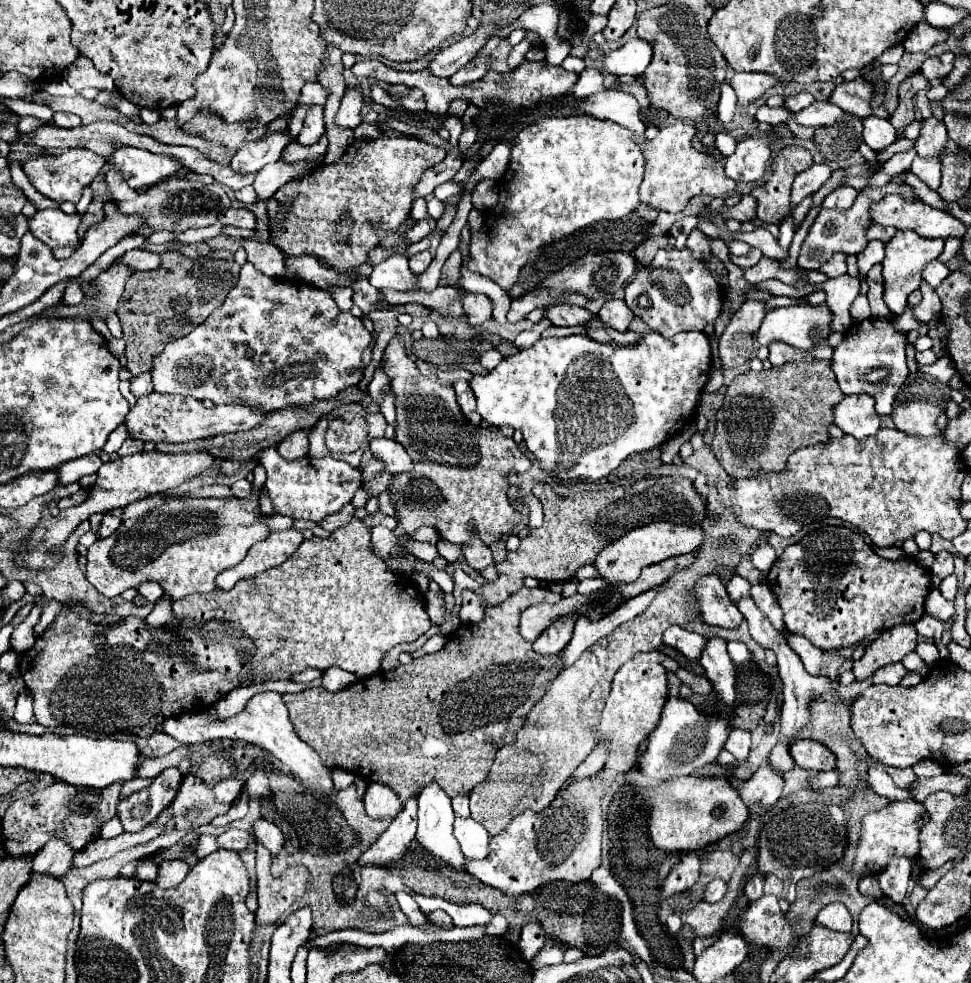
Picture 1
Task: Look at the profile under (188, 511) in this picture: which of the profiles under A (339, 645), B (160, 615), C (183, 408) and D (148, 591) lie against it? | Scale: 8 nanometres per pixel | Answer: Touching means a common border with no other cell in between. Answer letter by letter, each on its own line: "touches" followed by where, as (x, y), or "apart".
A: touches (204, 592)
B: touches (169, 597)
C: apart
D: touches (153, 582)

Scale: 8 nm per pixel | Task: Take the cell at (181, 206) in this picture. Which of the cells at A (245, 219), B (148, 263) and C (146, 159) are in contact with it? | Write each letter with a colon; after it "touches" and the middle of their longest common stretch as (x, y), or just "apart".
A: touches (223, 211)
B: apart
C: touches (133, 187)

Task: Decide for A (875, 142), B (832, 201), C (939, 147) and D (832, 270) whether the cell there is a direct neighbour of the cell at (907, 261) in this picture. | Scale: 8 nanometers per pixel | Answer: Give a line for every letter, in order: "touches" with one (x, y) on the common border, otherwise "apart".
A: apart
B: apart
C: apart
D: apart

